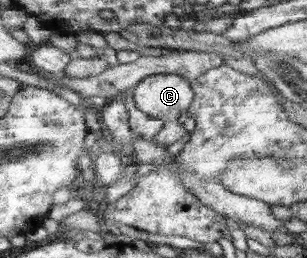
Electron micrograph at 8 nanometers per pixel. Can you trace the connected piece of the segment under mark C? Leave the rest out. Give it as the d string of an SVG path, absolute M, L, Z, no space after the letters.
M152 75L132 91L138 108L150 117L164 121L183 118L195 98L191 82L181 75Z

